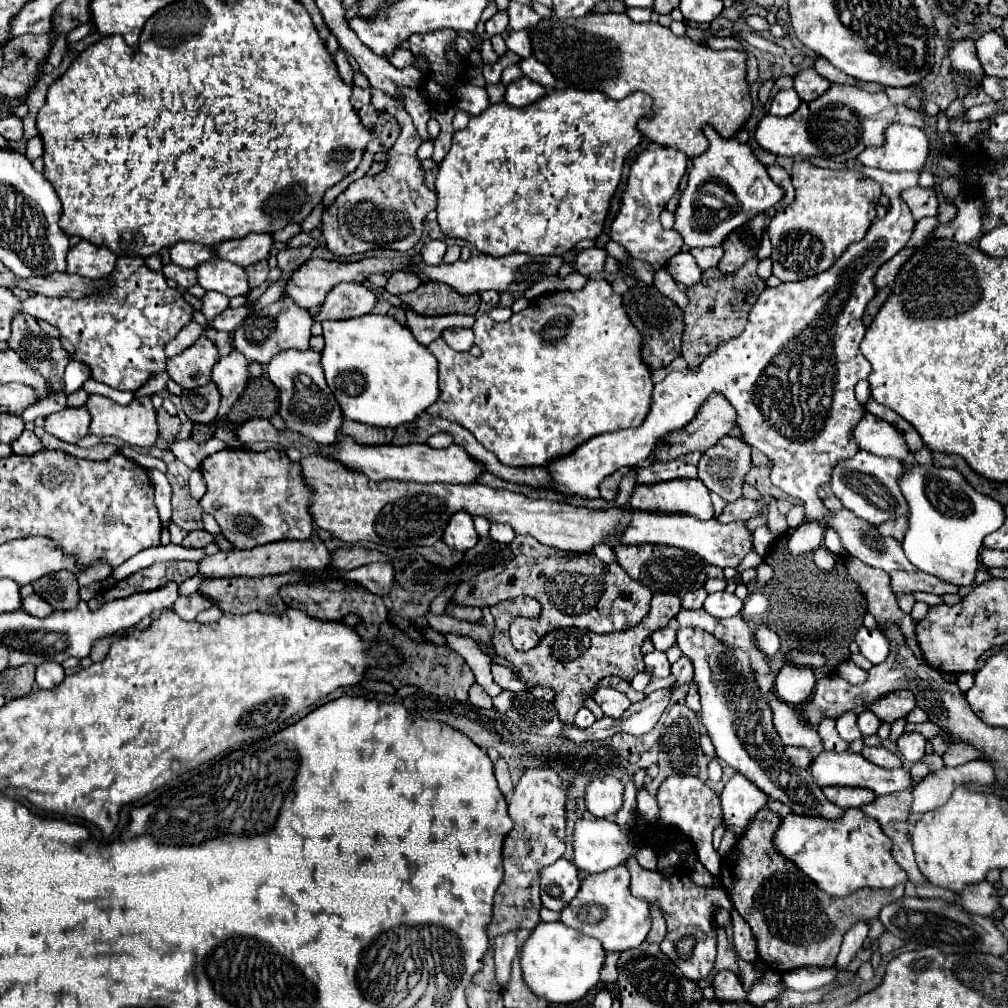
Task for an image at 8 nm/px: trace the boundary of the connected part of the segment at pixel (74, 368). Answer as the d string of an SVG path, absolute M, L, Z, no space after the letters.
M69 361L67 369L65 369L65 385L63 385L61 393L69 395L69 393L81 389L87 379L91 379L91 369L89 369L85 363Z

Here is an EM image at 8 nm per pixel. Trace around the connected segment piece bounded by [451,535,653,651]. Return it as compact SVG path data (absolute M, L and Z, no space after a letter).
M525 535L515 537L513 553L515 553L515 559L509 561L507 565L487 569L479 573L475 579L461 583L451 599L455 603L471 605L471 607L491 607L497 601L517 597L517 595L537 599L541 603L539 617L533 617L533 619L517 617L511 623L511 643L519 651L529 651L537 643L537 639L541 639L547 631L553 631L559 627L579 627L579 629L589 629L595 633L625 631L639 625L643 617L649 613L649 603L653 597L649 589L645 589L645 585L637 585L637 581L629 581L629 577L625 577L625 571L617 567L615 563L607 565L589 553L561 553L561 549L549 549L541 545L539 541L535 541L533 537L525 537Z

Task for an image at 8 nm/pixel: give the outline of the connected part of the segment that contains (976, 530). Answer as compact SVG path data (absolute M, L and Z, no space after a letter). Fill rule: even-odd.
M917 463L905 469L897 483L909 505L909 515L907 515L909 527L901 541L907 559L919 571L937 575L939 579L947 583L973 585L973 577L979 569L979 549L981 549L983 537L997 531L1001 523L1005 521L1003 505L991 499L989 495L975 491L957 469L939 469L935 465ZM929 477L933 477L933 481L943 481L949 487L951 495L961 491L965 495L965 501L955 501L955 497L945 495L943 501L933 503L927 497Z

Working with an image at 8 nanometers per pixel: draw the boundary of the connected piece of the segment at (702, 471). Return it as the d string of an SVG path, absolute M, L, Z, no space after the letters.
M731 435L719 439L713 447L709 447L697 463L699 479L707 489L725 501L735 501L741 497L741 487L749 469L751 447L741 437Z

